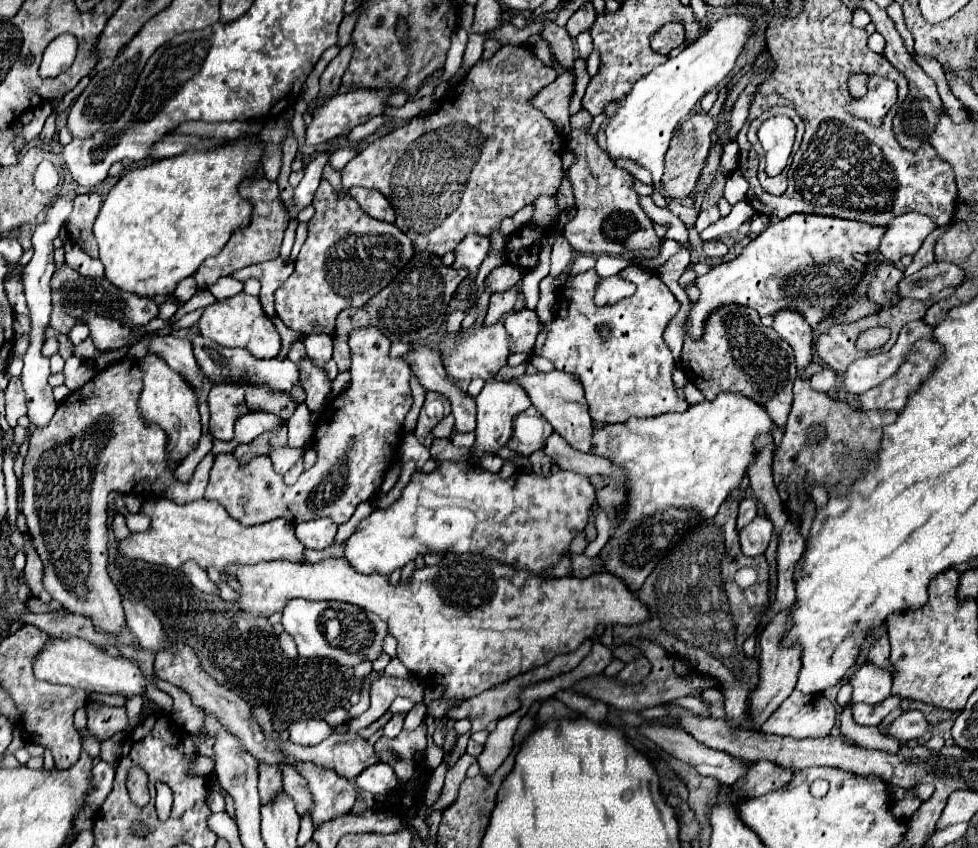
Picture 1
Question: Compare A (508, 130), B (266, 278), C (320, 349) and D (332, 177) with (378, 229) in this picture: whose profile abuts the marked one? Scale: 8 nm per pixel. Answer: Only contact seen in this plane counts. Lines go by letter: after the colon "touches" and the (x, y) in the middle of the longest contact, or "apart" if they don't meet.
A: touches (406, 235)
B: touches (280, 285)
C: touches (318, 332)
D: touches (332, 186)

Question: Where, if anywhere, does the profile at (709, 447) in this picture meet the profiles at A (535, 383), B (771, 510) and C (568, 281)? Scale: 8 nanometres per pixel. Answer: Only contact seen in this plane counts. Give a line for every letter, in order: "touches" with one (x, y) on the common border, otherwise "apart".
A: touches (592, 441)
B: touches (757, 450)
C: touches (648, 416)

